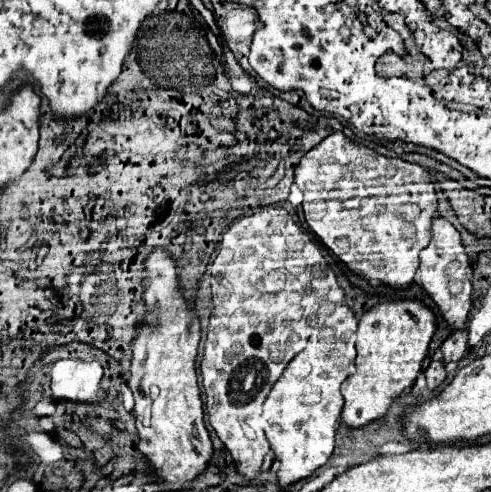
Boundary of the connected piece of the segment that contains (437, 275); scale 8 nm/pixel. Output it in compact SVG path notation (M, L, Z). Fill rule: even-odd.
M442 216L432 218L432 238L430 244L420 252L420 280L416 280L430 298L438 304L442 316L450 322L454 330L466 328L466 316L472 306L472 284L466 276L466 268L470 266L470 258L460 242L460 232Z

